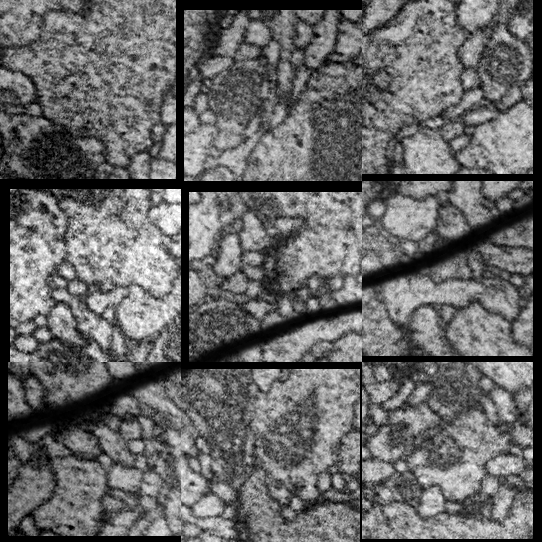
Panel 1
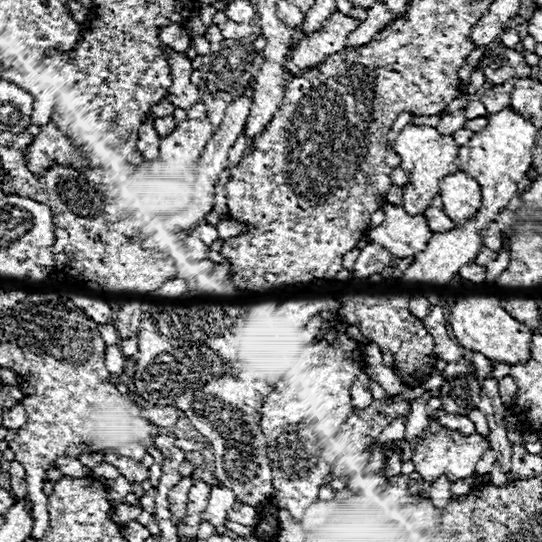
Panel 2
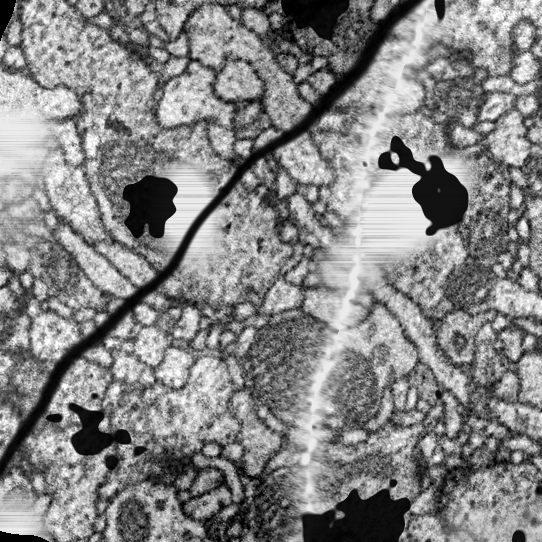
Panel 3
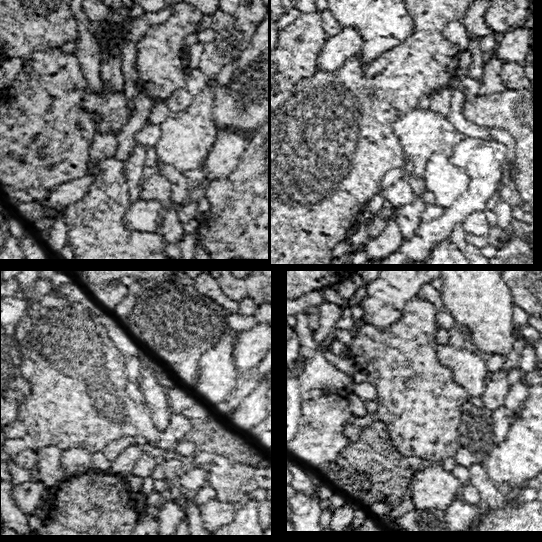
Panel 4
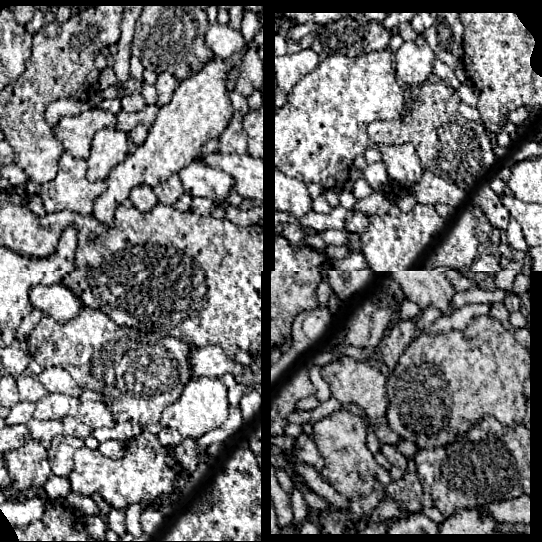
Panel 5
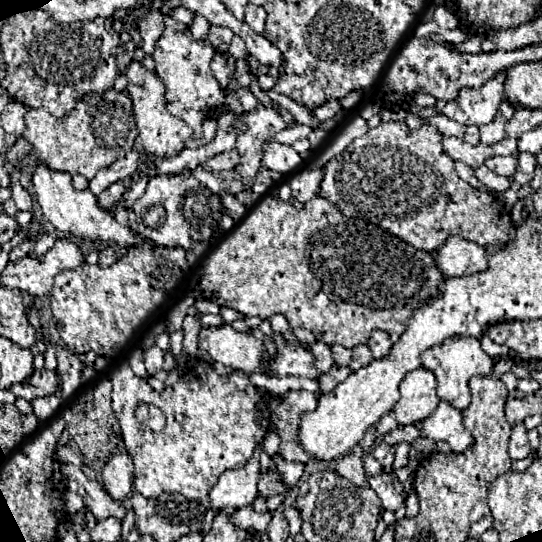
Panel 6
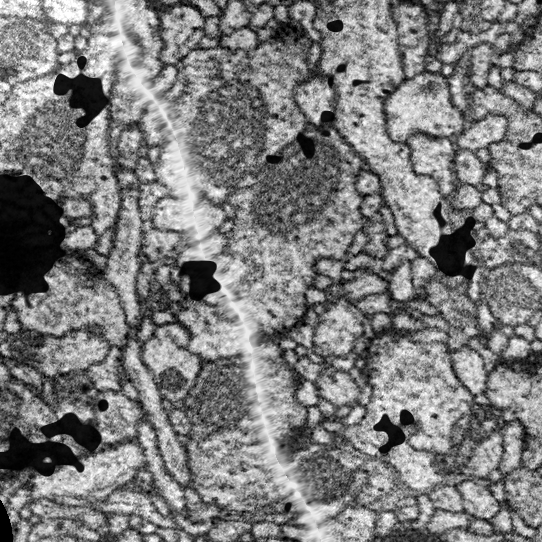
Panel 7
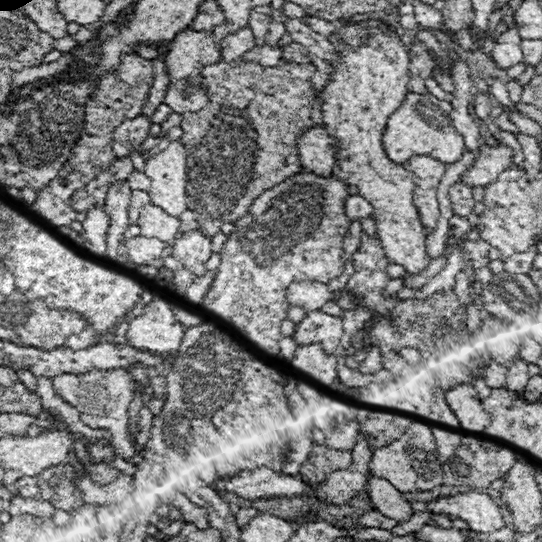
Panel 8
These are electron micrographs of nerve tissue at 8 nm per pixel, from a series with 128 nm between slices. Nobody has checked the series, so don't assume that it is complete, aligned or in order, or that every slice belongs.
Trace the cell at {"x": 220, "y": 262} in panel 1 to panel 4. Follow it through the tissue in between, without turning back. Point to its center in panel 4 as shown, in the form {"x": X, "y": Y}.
{"x": 179, "y": 183}

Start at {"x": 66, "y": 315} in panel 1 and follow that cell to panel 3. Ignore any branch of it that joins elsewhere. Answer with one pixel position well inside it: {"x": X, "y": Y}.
{"x": 209, "y": 505}

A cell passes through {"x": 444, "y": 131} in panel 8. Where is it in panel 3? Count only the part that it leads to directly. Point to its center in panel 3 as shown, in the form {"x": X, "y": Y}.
{"x": 189, "y": 98}

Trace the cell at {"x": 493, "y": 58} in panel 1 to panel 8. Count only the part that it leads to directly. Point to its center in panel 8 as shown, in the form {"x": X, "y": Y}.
{"x": 533, "y": 152}

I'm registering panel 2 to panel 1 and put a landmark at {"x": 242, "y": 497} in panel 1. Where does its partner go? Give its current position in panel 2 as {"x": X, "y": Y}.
{"x": 253, "y": 492}

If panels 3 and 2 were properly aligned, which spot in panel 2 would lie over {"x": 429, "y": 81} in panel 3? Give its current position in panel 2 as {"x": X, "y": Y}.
{"x": 472, "y": 371}

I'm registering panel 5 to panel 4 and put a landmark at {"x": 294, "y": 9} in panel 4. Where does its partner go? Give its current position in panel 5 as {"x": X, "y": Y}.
{"x": 24, "y": 363}

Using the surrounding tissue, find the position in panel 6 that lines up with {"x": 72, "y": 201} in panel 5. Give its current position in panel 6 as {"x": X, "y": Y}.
{"x": 456, "y": 358}

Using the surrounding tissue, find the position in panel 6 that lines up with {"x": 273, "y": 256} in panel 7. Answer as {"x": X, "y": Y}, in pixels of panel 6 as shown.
{"x": 269, "y": 260}

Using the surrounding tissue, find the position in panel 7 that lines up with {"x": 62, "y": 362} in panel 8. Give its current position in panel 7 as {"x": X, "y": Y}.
{"x": 74, "y": 392}

